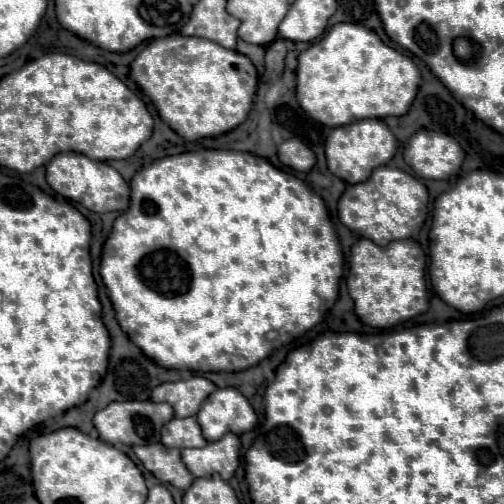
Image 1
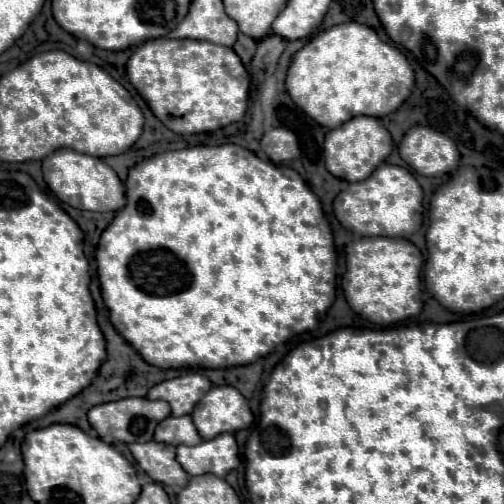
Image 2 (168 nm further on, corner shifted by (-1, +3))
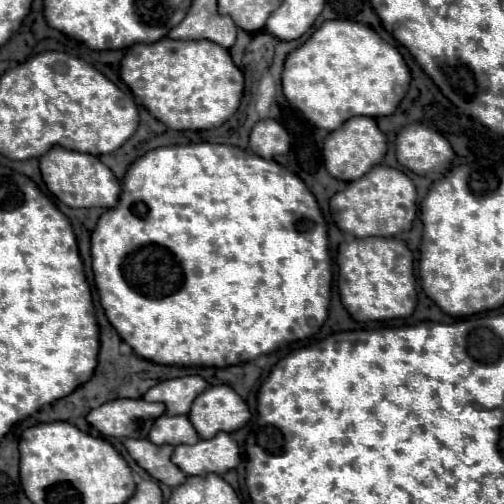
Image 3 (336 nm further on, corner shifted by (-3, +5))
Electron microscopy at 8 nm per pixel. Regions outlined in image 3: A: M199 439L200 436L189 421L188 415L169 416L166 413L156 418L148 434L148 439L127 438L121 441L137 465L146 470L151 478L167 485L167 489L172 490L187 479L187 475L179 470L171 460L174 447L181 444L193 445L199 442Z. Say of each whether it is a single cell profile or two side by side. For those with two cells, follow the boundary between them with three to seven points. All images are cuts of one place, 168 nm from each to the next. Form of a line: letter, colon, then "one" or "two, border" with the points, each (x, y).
A: two, border (148, 439), (156, 445), (170, 444), (174, 446)

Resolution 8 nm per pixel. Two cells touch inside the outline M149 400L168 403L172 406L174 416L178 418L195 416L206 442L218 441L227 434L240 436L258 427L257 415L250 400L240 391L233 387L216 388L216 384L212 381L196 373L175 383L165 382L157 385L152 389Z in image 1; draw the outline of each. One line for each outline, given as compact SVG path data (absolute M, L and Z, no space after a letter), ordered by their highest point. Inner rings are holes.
M191 374L187 379L165 382L152 389L149 400L168 403L174 416L186 418L196 416L202 402L216 390L216 384L199 374Z
M233 387L216 388L202 402L195 418L206 442L218 441L227 434L240 436L258 427L250 400Z

